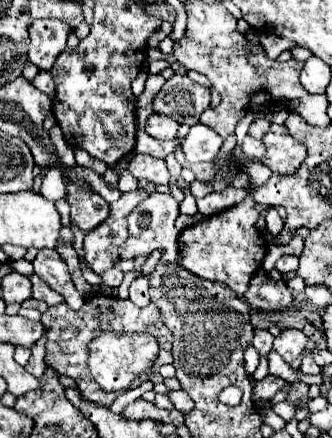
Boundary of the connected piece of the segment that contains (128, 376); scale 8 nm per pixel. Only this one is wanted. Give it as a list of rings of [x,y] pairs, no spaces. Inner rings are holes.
[[[101,330],[99,336],[95,336],[89,342],[89,372],[93,374],[95,382],[107,390],[107,392],[123,392],[129,388],[129,384],[141,374],[147,372],[159,356],[159,344],[153,334],[139,334],[139,332],[113,332],[113,330]]]

